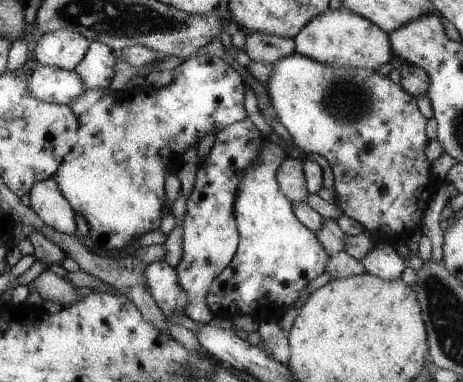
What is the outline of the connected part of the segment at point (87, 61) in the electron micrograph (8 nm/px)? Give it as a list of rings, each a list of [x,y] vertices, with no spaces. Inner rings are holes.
[[[91,41],[85,57],[74,69],[88,89],[110,86],[116,64],[114,51],[100,41]]]

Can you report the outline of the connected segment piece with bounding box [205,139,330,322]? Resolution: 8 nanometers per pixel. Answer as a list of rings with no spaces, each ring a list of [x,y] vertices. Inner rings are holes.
[[[264,139],[258,157],[243,172],[234,201],[239,245],[234,258],[216,275],[205,296],[214,317],[252,316],[256,322],[279,320],[301,296],[308,283],[324,274],[329,254],[316,235],[293,213],[291,200],[282,192],[277,170],[285,154]]]

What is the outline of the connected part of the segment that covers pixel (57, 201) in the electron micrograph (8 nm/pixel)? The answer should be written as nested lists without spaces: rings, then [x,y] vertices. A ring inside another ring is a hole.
[[[53,177],[34,184],[28,195],[30,208],[44,224],[59,233],[76,234],[75,210],[70,206]]]

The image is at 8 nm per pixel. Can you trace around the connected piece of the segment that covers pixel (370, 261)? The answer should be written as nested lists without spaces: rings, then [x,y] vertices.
[[[378,241],[360,262],[365,266],[366,273],[386,280],[396,280],[401,278],[405,268],[402,259],[393,244]]]

